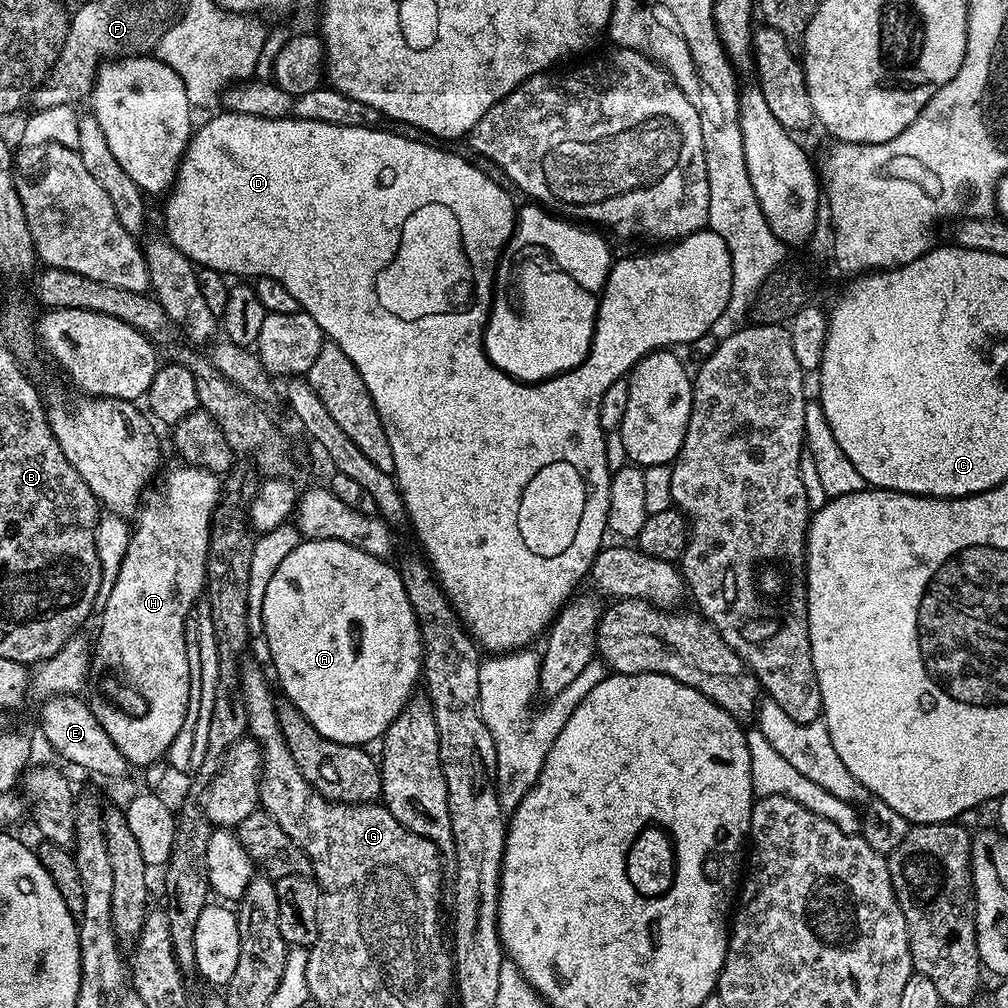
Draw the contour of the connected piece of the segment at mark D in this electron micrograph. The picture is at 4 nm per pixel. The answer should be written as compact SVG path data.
M220 110L217 116L212 116L204 125L197 127L193 131L192 139L188 142L188 148L184 152L184 157L180 160L180 168L176 172L176 181L172 183L170 191L167 193L166 199L168 201L164 204L164 228L168 240L178 250L182 250L182 254L186 254L186 258L190 258L193 264L200 268L213 268L216 272L222 272L229 277L240 276L236 278L248 278L244 276L252 276L251 278L259 278L262 276L269 276L274 278L274 282L282 282L282 286L286 286L286 290L290 290L290 294L294 294L294 298L299 302L301 309L310 314L310 318L314 318L314 322L318 322L318 326L324 332L325 337L331 343L337 344L342 350L342 354L346 354L346 358L350 358L350 362L354 362L354 366L358 370L358 374L362 374L362 382L366 386L366 390L370 394L370 398L374 402L374 406L378 410L378 418L382 418L382 426L386 430L386 438L390 438L390 450L394 454L394 475L396 477L396 485L400 487L400 493L404 499L404 505L408 511L407 519L412 520L412 528L416 531L416 536L420 539L420 544L424 547L423 555L426 557L427 563L430 565L435 577L440 582L440 589L448 595L449 600L452 601L452 608L460 615L463 620L465 628L476 641L477 645L485 653L488 654L507 654L513 650L523 649L531 640L539 641L541 637L547 633L551 623L556 619L556 613L560 611L570 600L572 591L580 584L580 579L583 576L587 577L592 571L592 561L601 550L605 543L604 534L609 531L607 524L608 503L610 502L610 488L612 477L609 473L606 464L606 442L605 431L600 424L600 407L602 406L602 394L606 394L606 389L609 386L614 386L614 382L625 379L628 373L632 371L637 362L644 356L649 356L652 352L659 352L661 350L672 350L677 346L675 344L692 344L695 340L700 340L716 323L720 320L720 315L723 317L728 311L728 299L730 298L730 290L732 289L732 259L730 258L730 250L728 243L721 238L718 233L711 230L701 230L684 237L679 242L669 243L667 246L660 246L657 252L648 252L645 256L628 256L625 260L617 259L612 265L612 269L608 271L608 280L604 284L604 290L600 296L600 309L596 315L596 332L592 335L592 349L588 351L588 359L577 368L570 369L569 372L562 372L558 376L553 376L551 380L542 380L539 384L522 384L512 376L507 376L505 372L498 371L491 362L488 361L488 356L484 353L484 327L488 324L488 312L492 309L492 294L494 291L494 281L496 279L496 269L498 261L508 243L512 238L512 233L516 230L516 214L518 211L517 205L512 205L512 196L499 184L496 180L491 180L490 177L484 176L484 172L480 168L475 168L468 160L463 160L460 156L455 156L452 152L447 152L447 147L440 146L436 149L435 143L423 144L420 140L411 140L408 136L399 136L396 132L379 132L380 128L360 127L360 126L342 126L342 125L328 125L326 122L320 121L306 121L297 118L285 118L267 120L266 118L251 116L250 114L232 112L227 110Z

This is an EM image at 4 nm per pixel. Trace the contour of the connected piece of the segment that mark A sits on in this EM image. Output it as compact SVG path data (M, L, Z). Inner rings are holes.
M304 540L282 562L278 570L274 570L274 578L266 586L266 598L258 601L260 620L264 623L264 640L268 643L268 656L272 659L272 668L276 671L276 680L280 683L283 699L290 701L326 738L343 744L371 745L371 740L379 741L384 731L398 718L398 714L406 706L408 697L417 691L416 680L422 676L424 643L420 640L420 631L414 610L410 606L410 598L406 598L406 586L402 582L399 571L388 565L387 559L371 556L354 546L346 546L346 542L337 540Z

